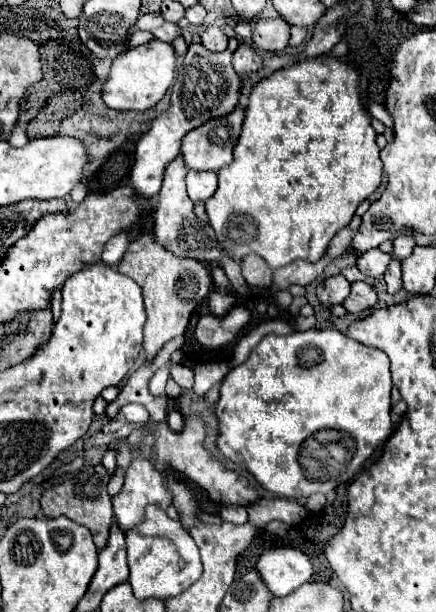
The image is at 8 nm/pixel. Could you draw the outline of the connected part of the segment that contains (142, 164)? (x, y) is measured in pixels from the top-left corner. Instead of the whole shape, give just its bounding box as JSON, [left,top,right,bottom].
[129,36,239,200]

